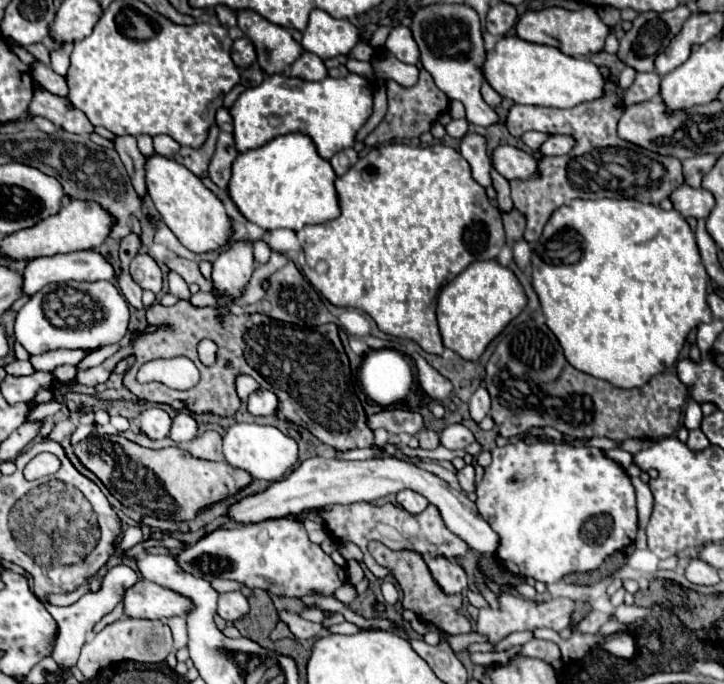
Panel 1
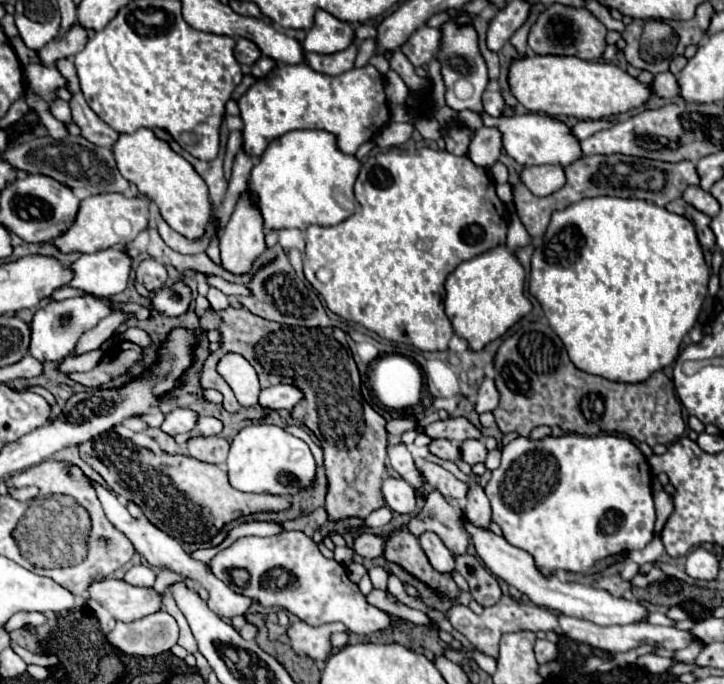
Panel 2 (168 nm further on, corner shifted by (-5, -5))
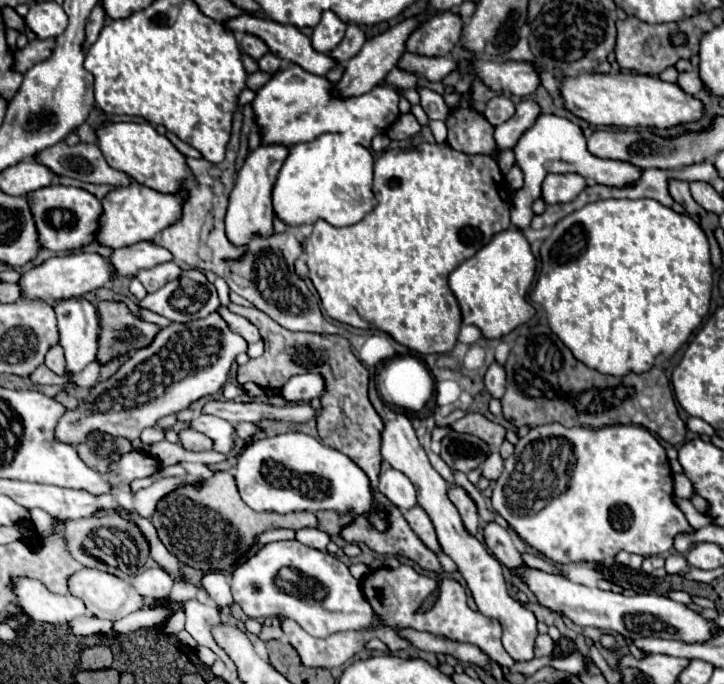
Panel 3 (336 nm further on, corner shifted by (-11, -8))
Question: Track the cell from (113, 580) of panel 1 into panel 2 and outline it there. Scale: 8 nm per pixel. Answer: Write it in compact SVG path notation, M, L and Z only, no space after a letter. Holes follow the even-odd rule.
M132 566L126 574L124 574L124 582L130 582L130 584L136 584L136 582L146 582L146 586L152 586L154 584L154 572L148 568L148 566Z

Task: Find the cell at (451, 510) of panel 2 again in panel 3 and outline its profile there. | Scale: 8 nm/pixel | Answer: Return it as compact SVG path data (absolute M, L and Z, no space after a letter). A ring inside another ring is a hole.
M450 485L452 491L448 493L452 503L458 507L460 515L462 515L462 521L466 525L466 529L476 535L476 529L478 529L478 509L476 509L476 503L472 501L472 497L458 485Z

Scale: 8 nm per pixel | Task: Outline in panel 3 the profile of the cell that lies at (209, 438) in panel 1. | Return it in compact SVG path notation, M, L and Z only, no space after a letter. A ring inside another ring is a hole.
M186 427L186 429L180 429L180 443L184 449L188 451L210 451L212 449L212 441L208 437L204 437L202 433Z

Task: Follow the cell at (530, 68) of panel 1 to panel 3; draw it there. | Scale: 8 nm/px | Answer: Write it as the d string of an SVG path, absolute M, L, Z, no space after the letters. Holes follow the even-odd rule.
M628 71L620 73L608 73L608 75L598 75L598 73L582 73L576 77L562 77L560 79L560 93L564 105L580 119L592 123L592 125L614 125L614 127L654 127L654 129L672 129L678 125L694 123L702 119L704 115L704 103L686 91L682 91L676 83L664 83L656 77L650 75L634 75Z

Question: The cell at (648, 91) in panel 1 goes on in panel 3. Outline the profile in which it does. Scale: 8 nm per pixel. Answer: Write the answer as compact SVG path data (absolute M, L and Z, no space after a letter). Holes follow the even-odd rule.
M690 71L690 73L680 73L678 75L678 81L676 81L686 93L690 93L690 95L696 95L702 87L704 87L704 83L702 83L702 79L700 79L700 75L698 75L698 71Z

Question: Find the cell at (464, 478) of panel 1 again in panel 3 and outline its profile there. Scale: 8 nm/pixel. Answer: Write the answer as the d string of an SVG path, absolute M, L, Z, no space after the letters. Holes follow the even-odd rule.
M486 523L484 525L484 541L486 541L488 549L496 555L496 559L510 571L526 565L520 551L516 549L512 535L500 523Z

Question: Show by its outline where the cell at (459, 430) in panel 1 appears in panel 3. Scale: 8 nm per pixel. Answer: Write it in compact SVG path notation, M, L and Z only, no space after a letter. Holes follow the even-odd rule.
M492 451L492 453L488 455L488 461L484 461L484 465L482 465L482 475L484 475L488 481L496 481L496 479L500 477L502 469L504 469L504 461L502 461L500 453L498 453L498 451Z

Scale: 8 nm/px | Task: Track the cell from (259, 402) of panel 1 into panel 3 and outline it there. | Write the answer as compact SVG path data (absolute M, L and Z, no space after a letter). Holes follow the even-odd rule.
M302 373L292 377L280 391L286 401L312 401L324 393L324 377L320 373Z

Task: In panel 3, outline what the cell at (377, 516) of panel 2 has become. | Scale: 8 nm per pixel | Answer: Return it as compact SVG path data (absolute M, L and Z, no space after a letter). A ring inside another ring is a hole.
M414 505L412 509L406 511L404 517L406 517L406 521L410 523L412 531L424 541L424 545L428 545L428 549L432 549L432 551L438 553L438 551L440 551L440 545L438 545L438 541L436 541L436 529L434 529L428 513L426 513L420 505Z

